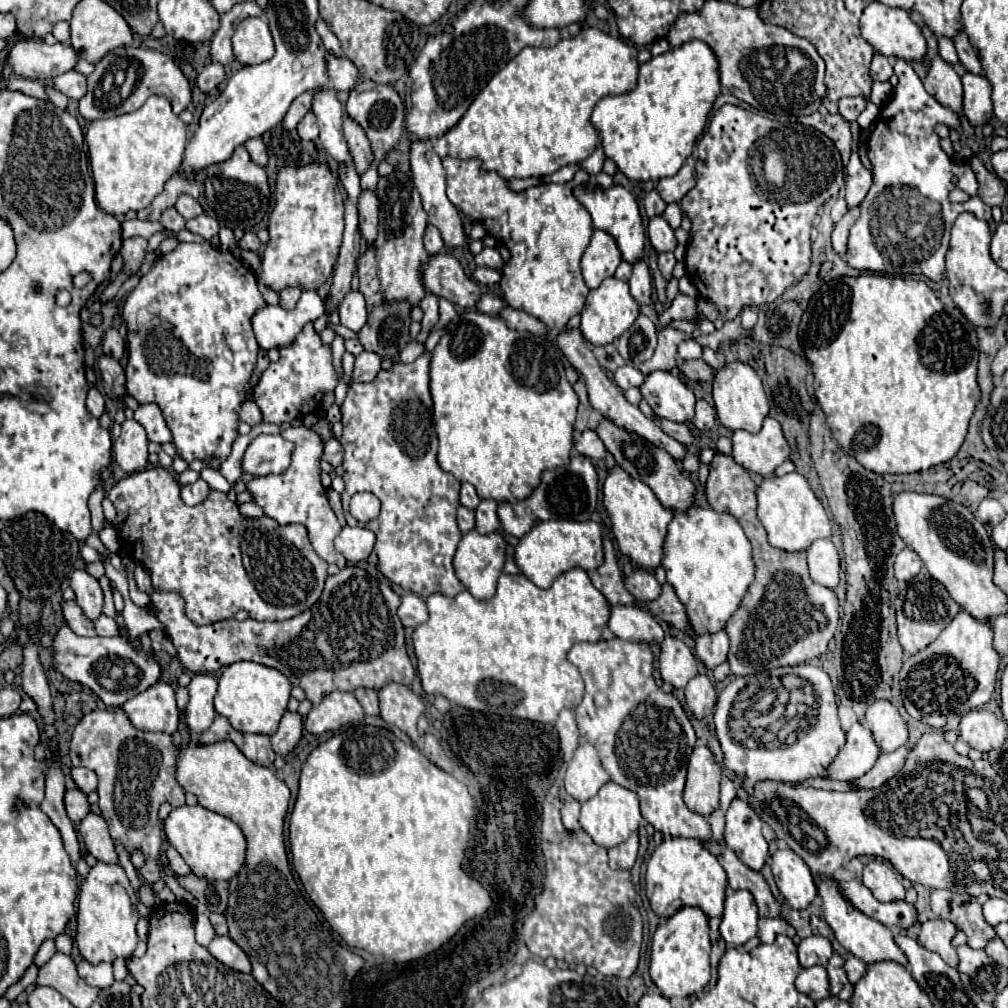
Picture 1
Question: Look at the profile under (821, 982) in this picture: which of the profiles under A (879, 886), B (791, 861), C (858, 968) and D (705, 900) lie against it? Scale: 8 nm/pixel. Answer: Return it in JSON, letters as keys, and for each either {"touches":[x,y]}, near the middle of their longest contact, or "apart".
{"A":"apart","B":"apart","C":"apart","D":"apart"}

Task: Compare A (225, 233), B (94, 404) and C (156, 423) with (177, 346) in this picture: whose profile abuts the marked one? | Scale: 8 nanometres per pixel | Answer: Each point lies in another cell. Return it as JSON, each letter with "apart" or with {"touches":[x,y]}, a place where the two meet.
{"A":{"touches":[226,250]},"B":"apart","C":{"touches":[162,416]}}

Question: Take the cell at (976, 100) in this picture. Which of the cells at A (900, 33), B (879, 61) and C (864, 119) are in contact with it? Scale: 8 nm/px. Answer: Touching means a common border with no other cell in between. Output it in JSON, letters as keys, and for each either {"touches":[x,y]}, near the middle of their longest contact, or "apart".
{"A":"apart","B":"apart","C":"apart"}

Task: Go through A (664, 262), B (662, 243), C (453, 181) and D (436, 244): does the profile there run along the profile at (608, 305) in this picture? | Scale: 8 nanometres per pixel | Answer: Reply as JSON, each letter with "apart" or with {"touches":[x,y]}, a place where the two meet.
{"A":"apart","B":"apart","C":{"touches":[585,301]},"D":"apart"}

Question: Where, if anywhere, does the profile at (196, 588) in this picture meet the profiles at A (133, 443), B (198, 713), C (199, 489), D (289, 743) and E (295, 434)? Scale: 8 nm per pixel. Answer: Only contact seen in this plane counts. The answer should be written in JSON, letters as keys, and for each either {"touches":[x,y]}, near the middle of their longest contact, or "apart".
{"A":{"touches":[138,470]},"B":"apart","C":{"touches":[189,504]},"D":"apart","E":{"touches":[306,532]}}

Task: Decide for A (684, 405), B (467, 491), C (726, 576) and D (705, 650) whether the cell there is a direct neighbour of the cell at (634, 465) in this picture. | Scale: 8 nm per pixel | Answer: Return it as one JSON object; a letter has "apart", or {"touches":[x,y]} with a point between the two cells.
{"A":"apart","B":"apart","C":{"touches":[685,509]},"D":"apart"}

